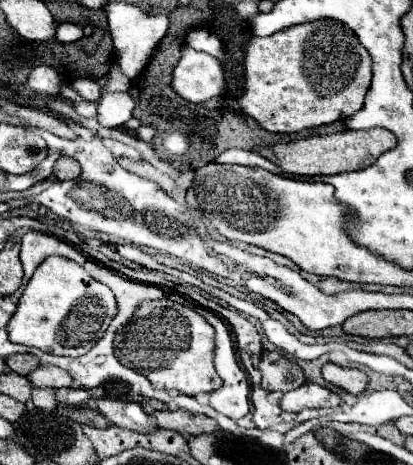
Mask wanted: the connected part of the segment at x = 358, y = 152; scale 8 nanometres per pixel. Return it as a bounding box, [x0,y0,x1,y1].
[272,128,396,176]

